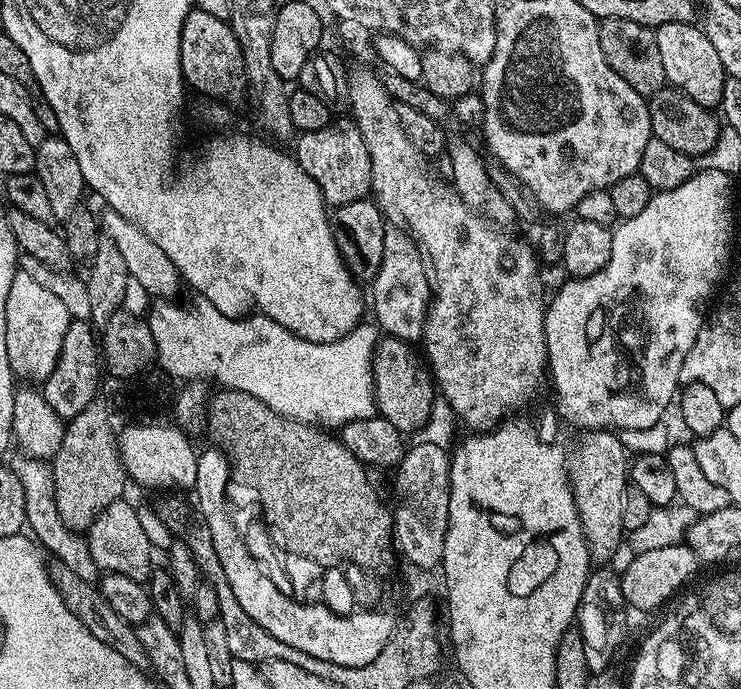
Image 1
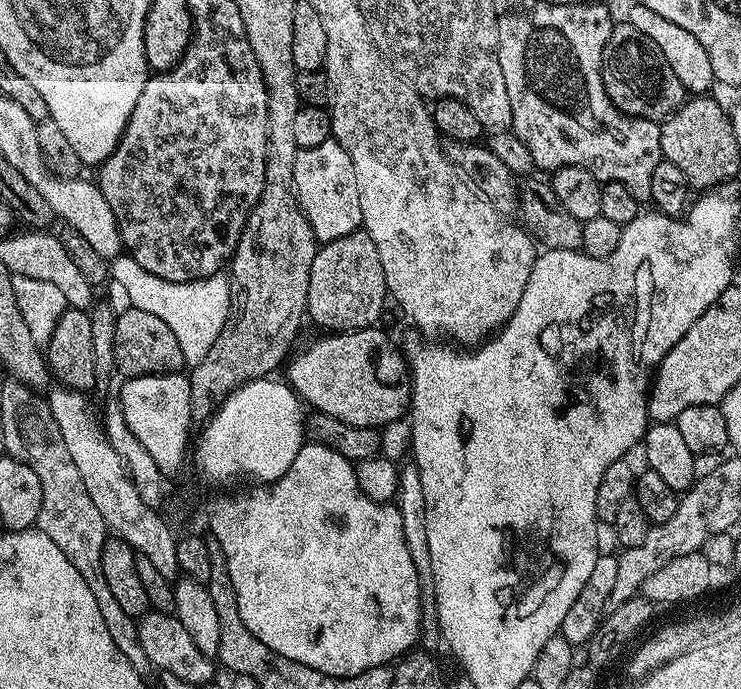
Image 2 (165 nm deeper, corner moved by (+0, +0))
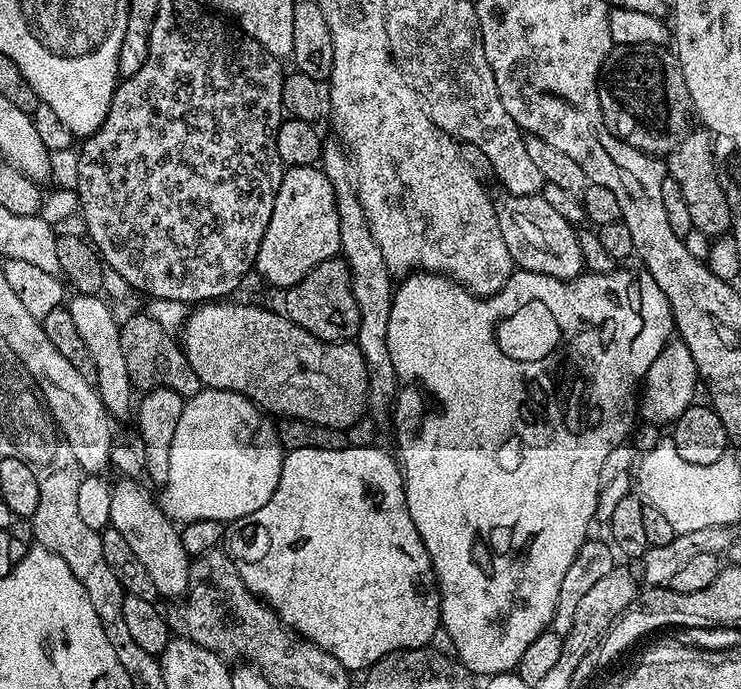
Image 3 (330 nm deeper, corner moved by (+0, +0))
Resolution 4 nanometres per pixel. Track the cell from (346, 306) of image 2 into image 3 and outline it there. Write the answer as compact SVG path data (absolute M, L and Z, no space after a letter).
M342 258L318 262L293 288L283 293L283 315L294 321L299 328L312 336L329 342L348 342L358 334L358 302L354 300L352 275L348 263Z

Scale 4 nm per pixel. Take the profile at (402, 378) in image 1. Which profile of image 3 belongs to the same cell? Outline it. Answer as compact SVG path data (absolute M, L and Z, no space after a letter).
M204 302L193 307L184 317L184 326L178 339L184 349L186 358L190 362L192 372L198 374L201 385L205 389L217 388L220 391L236 391L250 399L257 407L276 418L293 416L299 420L305 420L318 426L330 426L341 430L349 430L359 422L369 411L368 406L368 374L366 372L366 358L362 350L354 342L329 342L312 336L306 330L302 330L297 324L288 319L279 311L271 312L268 308L255 308L252 304L228 304L232 302Z

